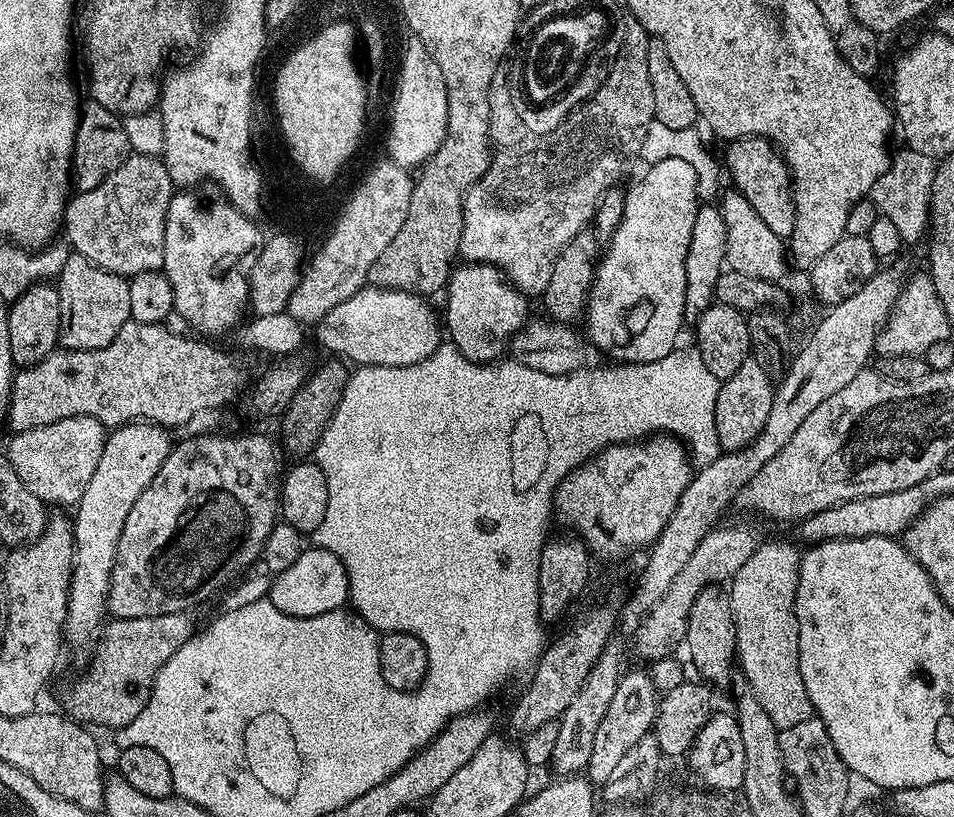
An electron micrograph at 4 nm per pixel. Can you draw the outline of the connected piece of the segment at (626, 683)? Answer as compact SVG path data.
M625 671L618 682L618 690L614 690L614 698L606 714L602 714L602 723L598 726L598 735L594 738L594 751L590 754L590 762L586 776L593 785L603 786L614 774L618 762L634 749L639 740L653 731L656 723L658 707L658 691L652 680L644 672Z

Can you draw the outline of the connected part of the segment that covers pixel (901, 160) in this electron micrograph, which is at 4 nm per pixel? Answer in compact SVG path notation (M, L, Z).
M905 147L903 151L891 157L886 174L874 182L870 199L876 203L880 215L890 218L890 222L898 229L901 241L908 245L918 243L923 236L925 239L929 231L937 161L926 154L918 154L910 147Z

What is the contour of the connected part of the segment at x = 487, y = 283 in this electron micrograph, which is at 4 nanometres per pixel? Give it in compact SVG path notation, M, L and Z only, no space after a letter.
M470 262L467 264L459 265L450 275L449 280L446 285L446 289L444 295L446 294L446 322L444 318L444 326L448 335L450 334L449 339L451 343L455 345L455 347L459 350L460 353L463 354L468 361L474 361L476 363L491 363L497 361L501 356L499 356L503 350L507 349L509 342L511 341L512 337L518 333L521 328L527 323L529 319L530 313L528 313L528 304L529 301L527 297L524 297L520 291L518 291L511 283L507 281L507 277L504 275L503 272L497 270L496 267L492 267L489 264L477 264L475 262Z

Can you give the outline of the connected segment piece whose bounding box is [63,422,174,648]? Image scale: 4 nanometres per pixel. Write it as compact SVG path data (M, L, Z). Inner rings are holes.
M147 422L121 424L111 429L104 441L102 458L98 458L98 470L94 470L90 486L86 486L82 498L74 505L76 516L72 520L72 533L76 539L76 553L63 639L76 648L91 645L105 623L108 583L114 570L118 542L122 538L122 526L126 526L126 517L130 510L134 510L134 502L142 498L142 490L152 485L154 474L162 470L162 462L166 462L172 453L174 440L168 436L171 436L169 429Z

